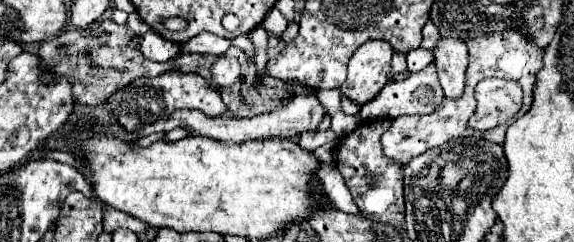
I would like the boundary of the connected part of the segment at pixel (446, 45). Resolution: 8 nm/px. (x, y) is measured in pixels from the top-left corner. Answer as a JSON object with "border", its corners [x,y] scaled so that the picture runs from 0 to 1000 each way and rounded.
{"border":[[[767,157],[756,198],[756,264],[777,405],[801,405],[808,388],[808,331],[815,289],[812,174],[794,157]]]}

